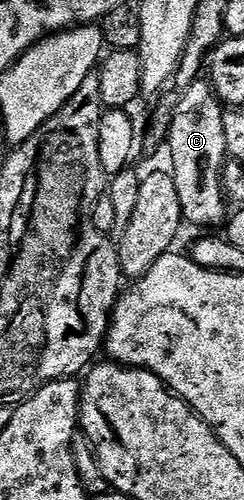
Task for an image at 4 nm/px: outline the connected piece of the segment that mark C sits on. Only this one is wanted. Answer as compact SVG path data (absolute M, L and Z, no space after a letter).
M201 77L195 79L189 87L183 88L179 92L180 100L177 101L176 107L174 106L174 110L172 111L172 125L168 128L168 137L166 140L166 147L169 147L172 150L172 167L170 166L170 174L172 176L172 180L174 181L174 189L178 189L178 201L179 207L182 209L182 213L184 214L183 222L185 224L192 224L196 227L208 227L204 229L212 229L212 227L218 223L223 224L226 219L226 214L224 215L224 159L226 160L226 156L228 155L228 146L226 145L226 129L224 128L224 120L222 118L222 104L219 99L216 98L215 91L212 90L212 84L209 82L207 78Z

